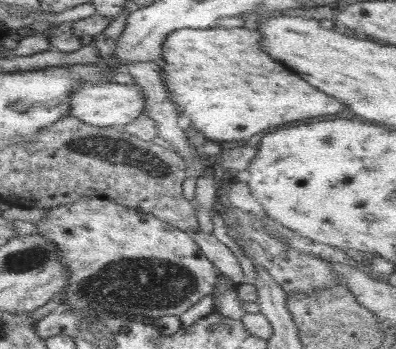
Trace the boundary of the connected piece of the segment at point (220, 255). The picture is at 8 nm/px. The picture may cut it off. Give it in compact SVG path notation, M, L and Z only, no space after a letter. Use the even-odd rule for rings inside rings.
M198 231L193 235L195 244L200 247L204 256L212 262L217 270L223 275L239 285L243 282L244 273L236 258L236 255L217 240L213 233Z

